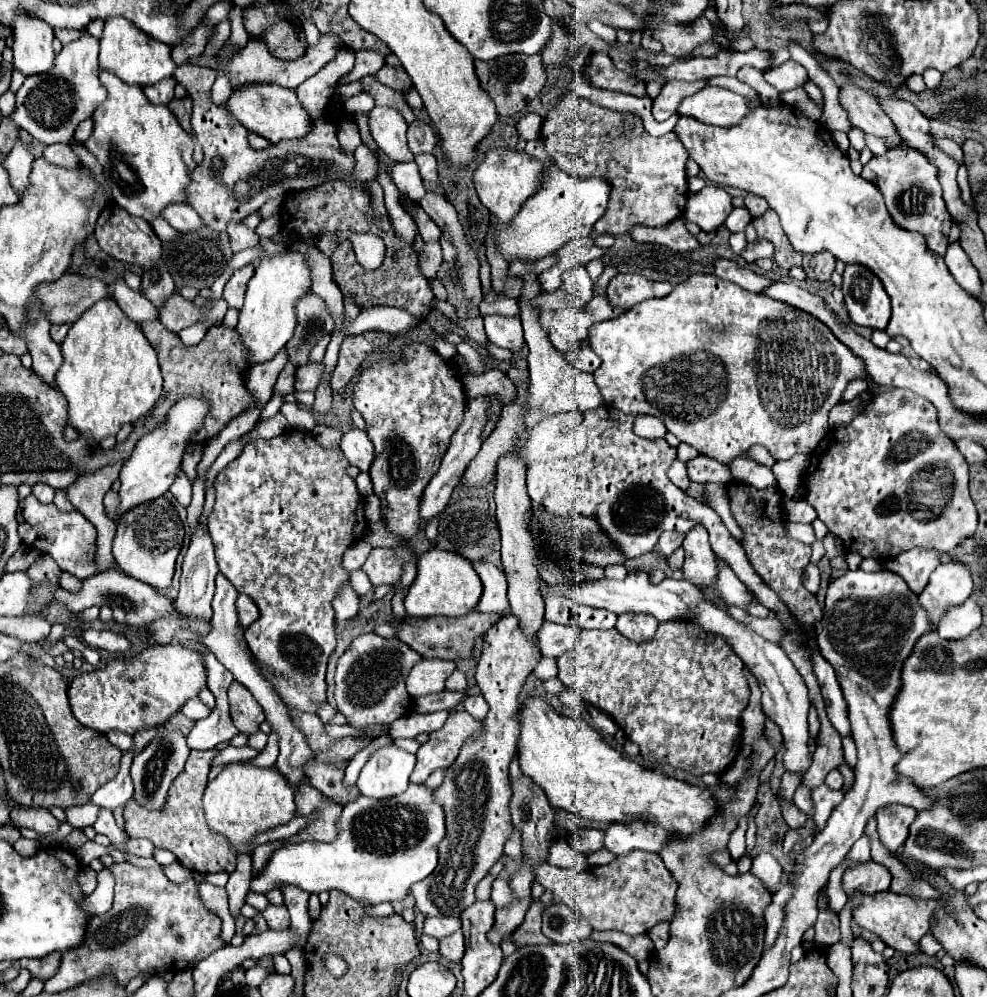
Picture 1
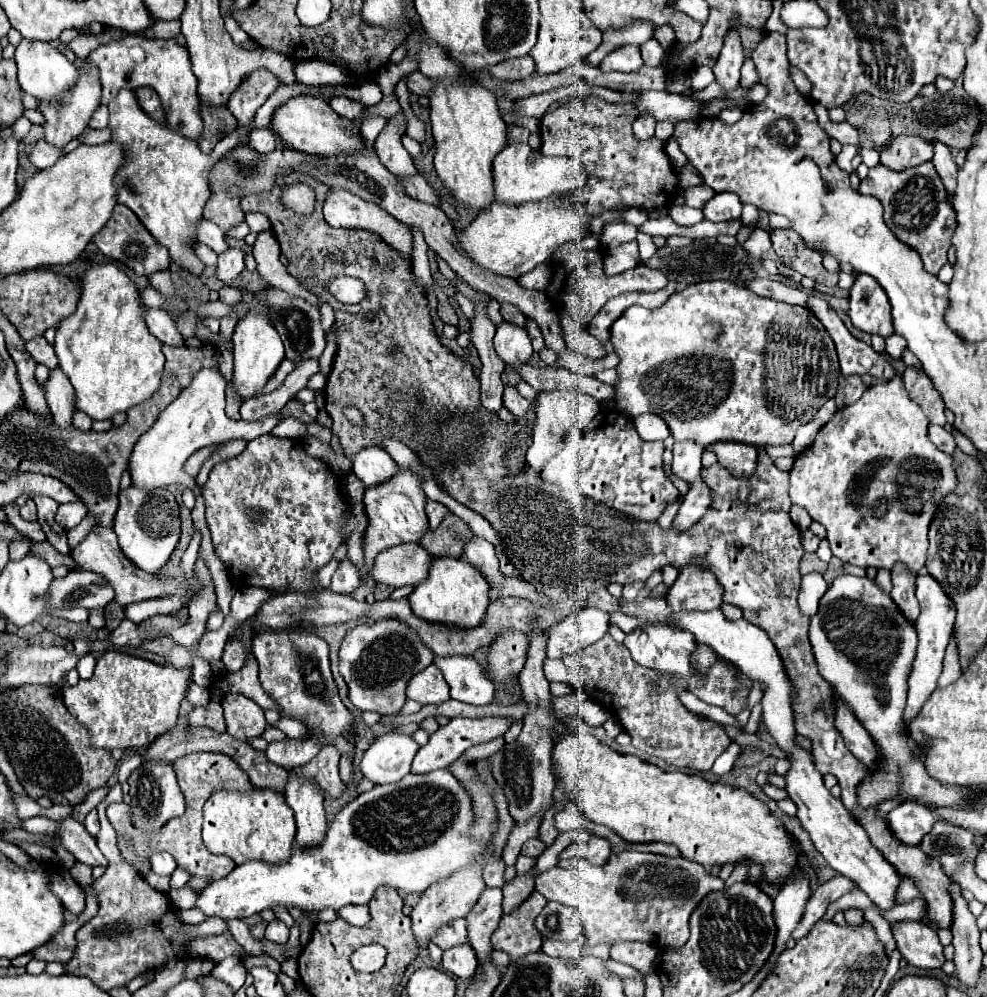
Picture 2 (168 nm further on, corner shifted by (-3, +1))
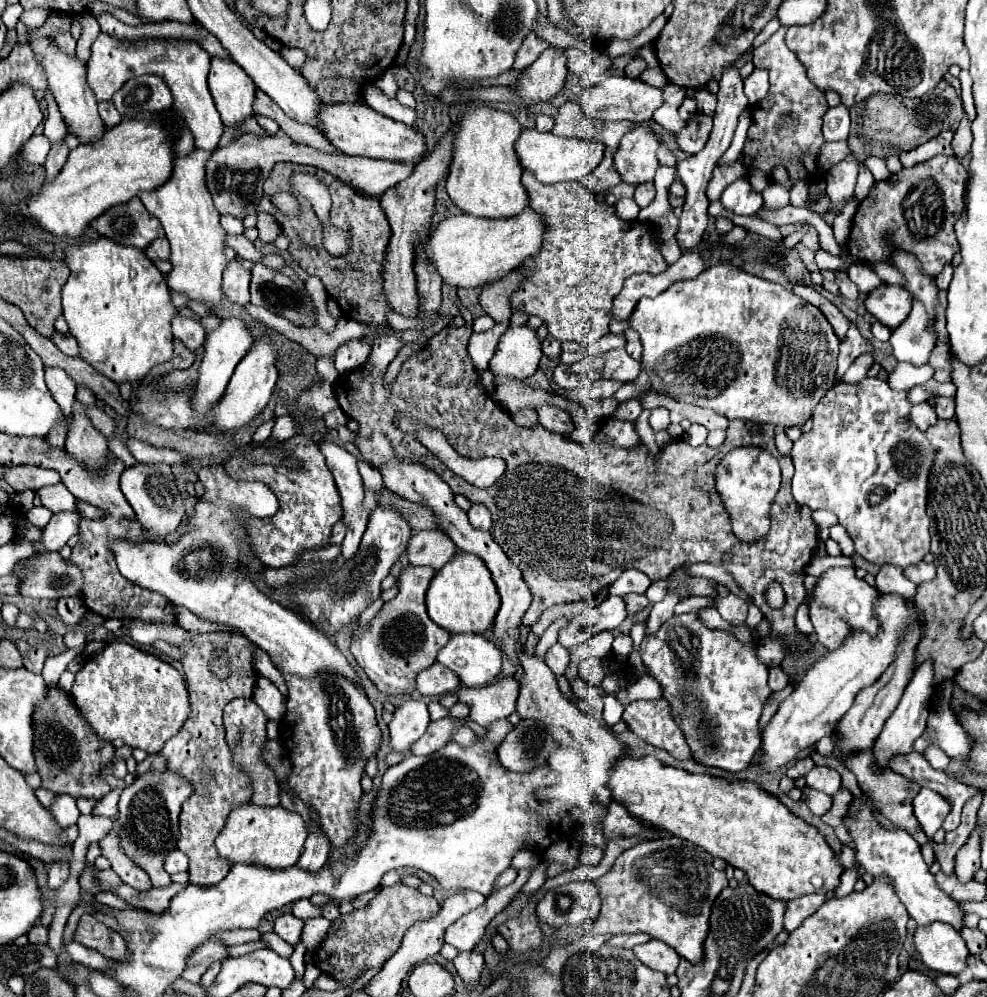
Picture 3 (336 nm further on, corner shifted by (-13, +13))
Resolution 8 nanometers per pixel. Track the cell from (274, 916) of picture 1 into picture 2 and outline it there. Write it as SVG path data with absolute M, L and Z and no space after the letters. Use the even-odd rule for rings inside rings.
M272 921L268 923L266 927L266 939L268 941L274 941L274 943L286 943L288 941L288 935L290 935L290 929L282 923L282 921Z

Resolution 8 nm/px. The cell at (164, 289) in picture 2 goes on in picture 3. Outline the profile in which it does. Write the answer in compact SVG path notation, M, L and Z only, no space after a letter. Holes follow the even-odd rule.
M164 237L164 239L156 239L156 241L150 245L150 249L146 251L146 255L148 255L148 259L152 259L152 261L156 261L156 259L168 261L168 259L170 259L168 239L166 239L166 237Z

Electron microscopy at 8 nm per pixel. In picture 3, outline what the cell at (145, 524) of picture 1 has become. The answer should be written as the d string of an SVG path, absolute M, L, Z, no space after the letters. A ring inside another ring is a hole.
M136 463L134 467L128 467L120 477L120 489L128 503L132 505L138 523L148 533L150 541L166 541L168 535L172 535L178 525L182 523L186 509L182 493L176 485L176 479L172 475L172 469L168 465L142 465Z

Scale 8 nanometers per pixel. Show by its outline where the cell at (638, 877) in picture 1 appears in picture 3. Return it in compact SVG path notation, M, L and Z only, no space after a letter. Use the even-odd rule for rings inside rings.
M680 837L642 841L626 849L604 877L590 881L602 897L602 909L592 923L592 935L646 933L668 943L680 957L700 963L702 943L714 899L728 885L724 871L714 869L712 857Z

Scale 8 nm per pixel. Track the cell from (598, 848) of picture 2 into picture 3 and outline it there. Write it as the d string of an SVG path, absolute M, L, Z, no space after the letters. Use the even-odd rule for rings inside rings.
M584 845L582 853L580 853L580 863L582 865L592 865L596 867L604 857L604 849L596 847L596 845Z

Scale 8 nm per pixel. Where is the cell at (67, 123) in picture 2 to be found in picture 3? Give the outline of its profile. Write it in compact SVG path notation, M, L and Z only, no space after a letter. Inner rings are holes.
M64 139L52 145L52 149L50 149L50 153L48 153L48 159L46 159L46 163L44 163L44 167L46 167L46 179L56 177L56 173L58 173L58 171L62 169L62 165L66 163L68 153L70 153L70 149L68 149L68 145L66 145Z

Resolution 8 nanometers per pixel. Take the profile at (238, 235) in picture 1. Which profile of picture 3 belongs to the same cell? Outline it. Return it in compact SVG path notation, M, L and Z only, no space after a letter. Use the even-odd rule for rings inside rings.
M234 259L228 263L228 267L224 269L224 277L222 277L222 291L224 295L238 303L238 305L246 305L250 301L250 271L244 269L242 259Z

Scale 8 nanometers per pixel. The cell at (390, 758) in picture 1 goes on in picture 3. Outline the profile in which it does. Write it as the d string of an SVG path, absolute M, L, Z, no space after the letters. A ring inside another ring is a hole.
M416 699L404 701L394 711L392 721L388 723L392 751L410 755L412 743L416 743L426 733L428 723L430 723L428 709L422 701L416 701Z

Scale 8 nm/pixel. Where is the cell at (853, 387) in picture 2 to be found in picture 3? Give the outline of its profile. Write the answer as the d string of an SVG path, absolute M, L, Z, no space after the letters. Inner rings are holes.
M860 355L852 365L850 365L850 369L842 375L842 381L864 381L864 377L868 375L868 369L870 369L870 365L874 363L874 359L872 359L872 355Z

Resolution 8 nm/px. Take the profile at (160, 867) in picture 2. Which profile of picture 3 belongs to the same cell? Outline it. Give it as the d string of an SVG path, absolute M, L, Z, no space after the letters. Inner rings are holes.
M174 849L172 853L168 853L168 857L164 859L164 869L172 875L178 871L186 871L188 869L188 857L184 853L180 853L180 849Z

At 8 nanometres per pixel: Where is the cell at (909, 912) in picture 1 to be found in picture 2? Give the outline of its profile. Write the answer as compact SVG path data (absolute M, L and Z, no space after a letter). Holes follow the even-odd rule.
M900 921L892 927L896 945L902 957L918 969L940 969L944 965L944 947L938 941L936 929L918 921Z

